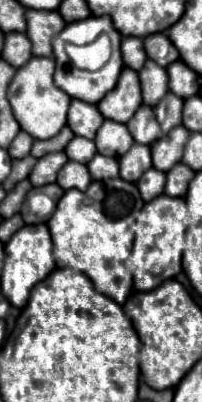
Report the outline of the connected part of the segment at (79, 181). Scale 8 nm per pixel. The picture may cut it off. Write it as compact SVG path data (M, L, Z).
M66 162L64 168L58 172L58 184L64 188L64 190L70 190L70 188L78 188L78 190L84 190L88 188L88 184L92 182L92 176L88 172L88 168L80 162Z

